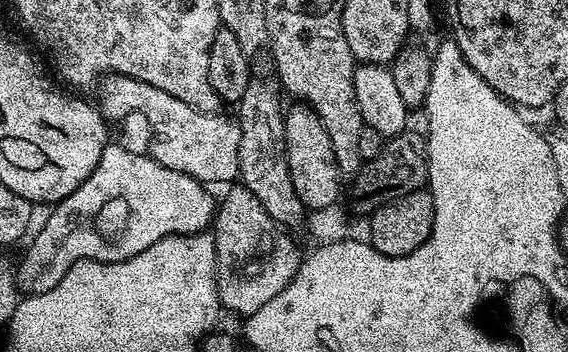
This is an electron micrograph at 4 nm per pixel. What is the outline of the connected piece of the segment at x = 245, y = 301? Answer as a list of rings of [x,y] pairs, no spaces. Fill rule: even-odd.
[[[242,183],[231,186],[232,189],[219,202],[214,218],[214,236],[216,238],[216,290],[220,296],[221,306],[232,313],[249,315],[258,311],[258,307],[266,307],[274,295],[278,295],[294,279],[300,270],[302,253],[296,250],[289,234],[266,213],[262,203]]]

